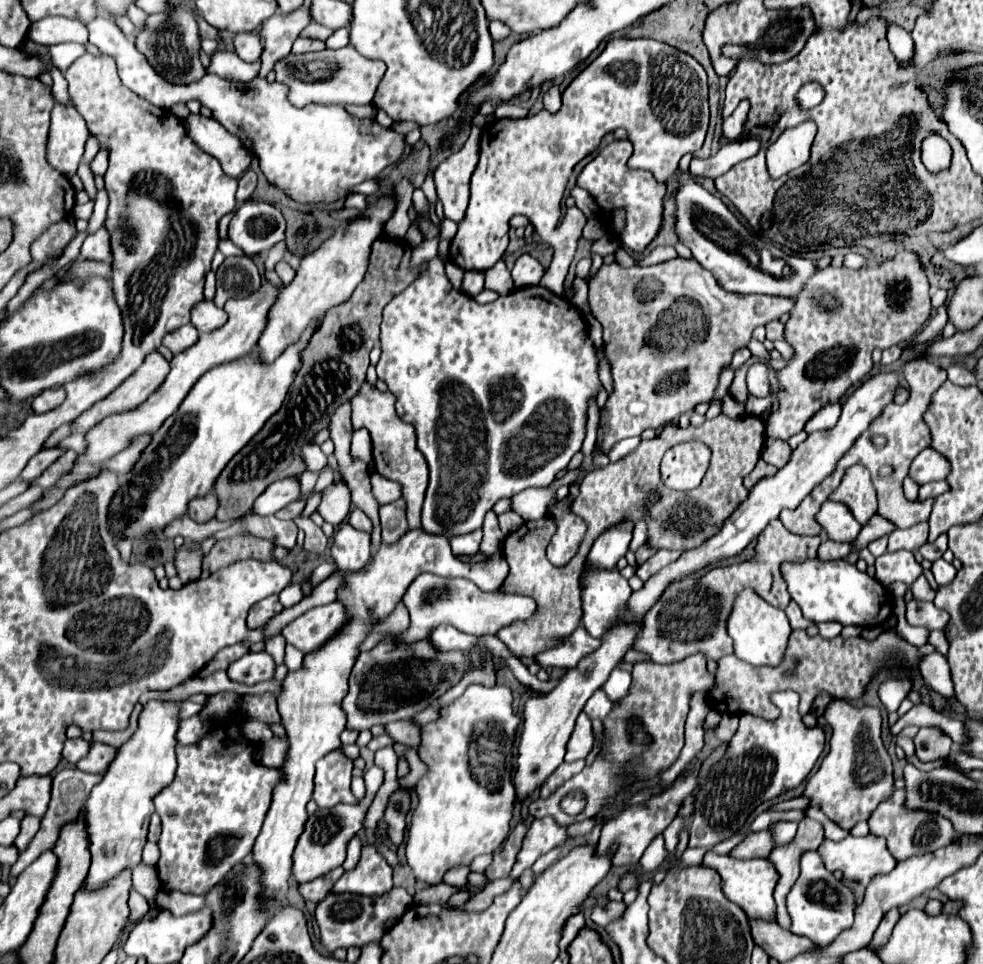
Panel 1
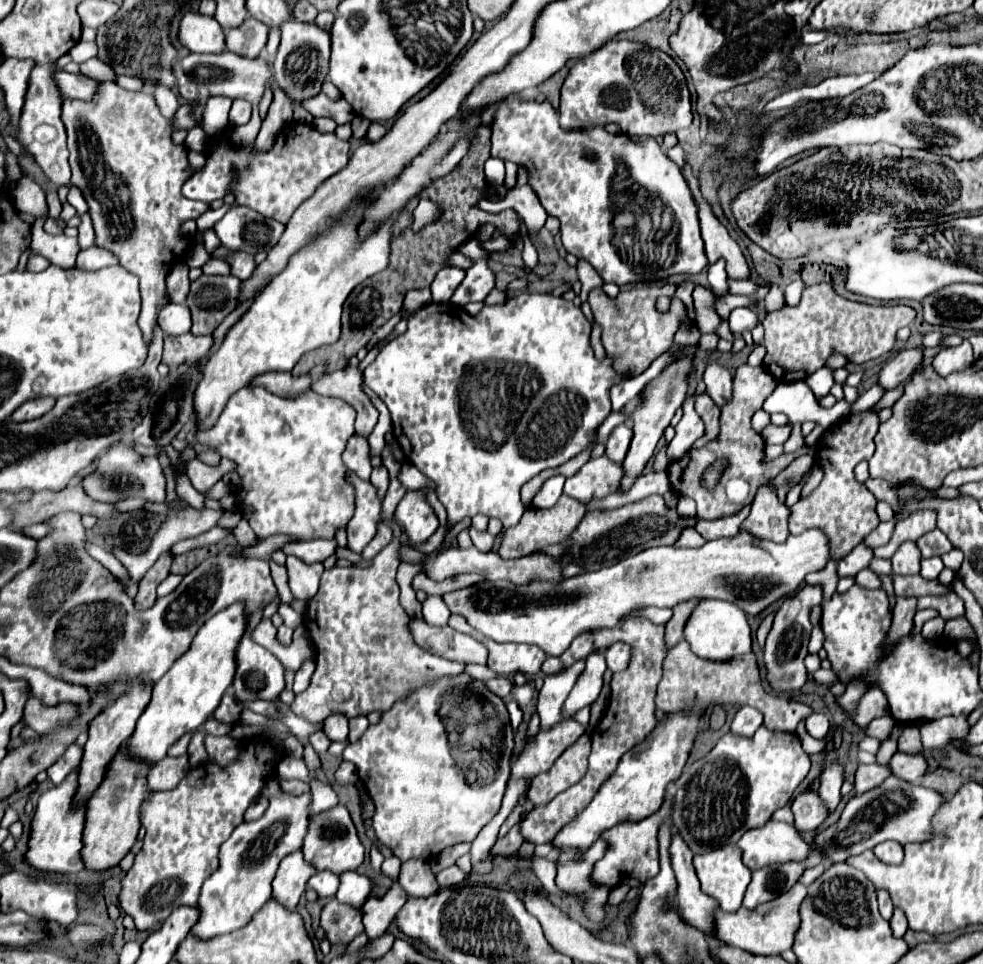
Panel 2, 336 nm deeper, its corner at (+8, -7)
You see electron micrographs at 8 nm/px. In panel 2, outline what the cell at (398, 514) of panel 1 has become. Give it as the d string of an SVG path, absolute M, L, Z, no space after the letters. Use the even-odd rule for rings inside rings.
M383 465L375 467L373 473L371 473L371 483L377 487L379 499L383 499L385 493L387 493L387 487L389 487L389 471Z

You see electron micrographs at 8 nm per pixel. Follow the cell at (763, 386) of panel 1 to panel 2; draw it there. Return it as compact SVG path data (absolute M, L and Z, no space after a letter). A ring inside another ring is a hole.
M709 357L703 381L707 385L707 393L717 403L717 407L723 407L727 399L731 399L731 373L717 363L715 357Z

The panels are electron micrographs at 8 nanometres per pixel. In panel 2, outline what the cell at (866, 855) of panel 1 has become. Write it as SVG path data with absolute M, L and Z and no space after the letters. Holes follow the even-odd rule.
M767 821L763 827L747 831L739 839L743 849L743 863L751 869L761 869L775 863L805 861L811 845L789 823Z

